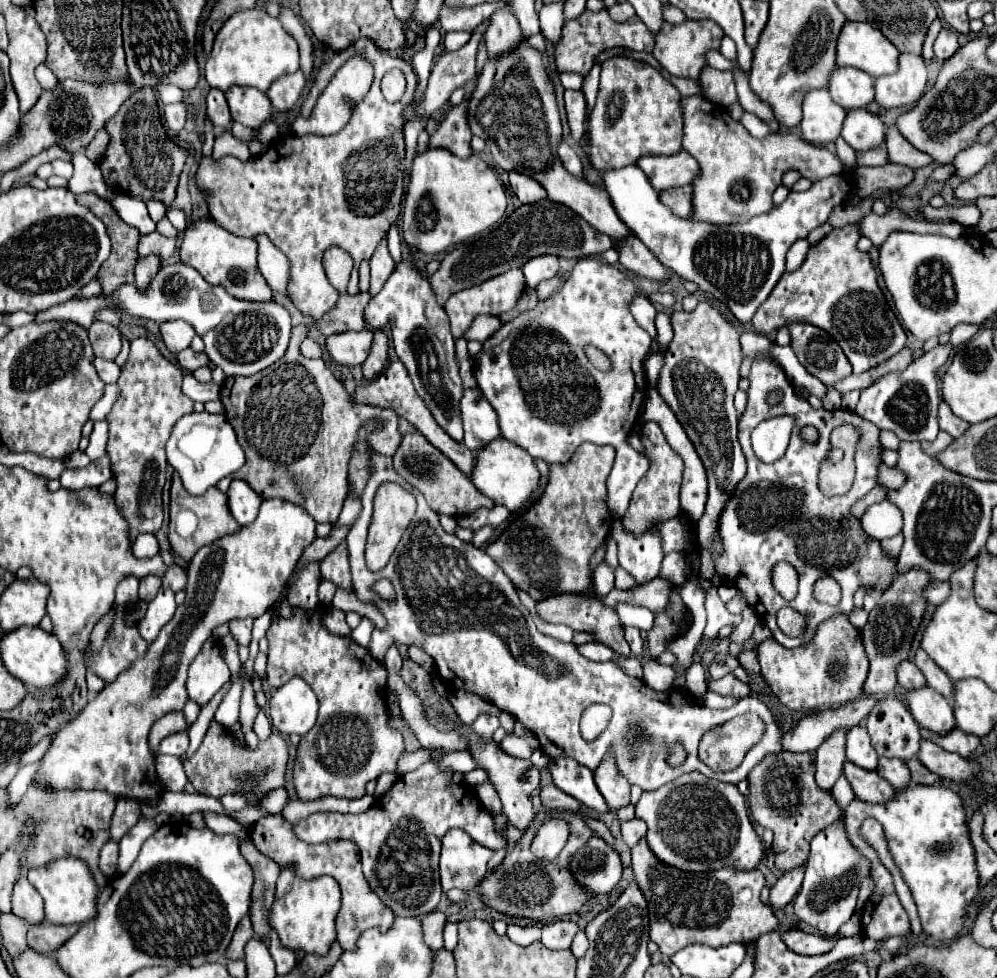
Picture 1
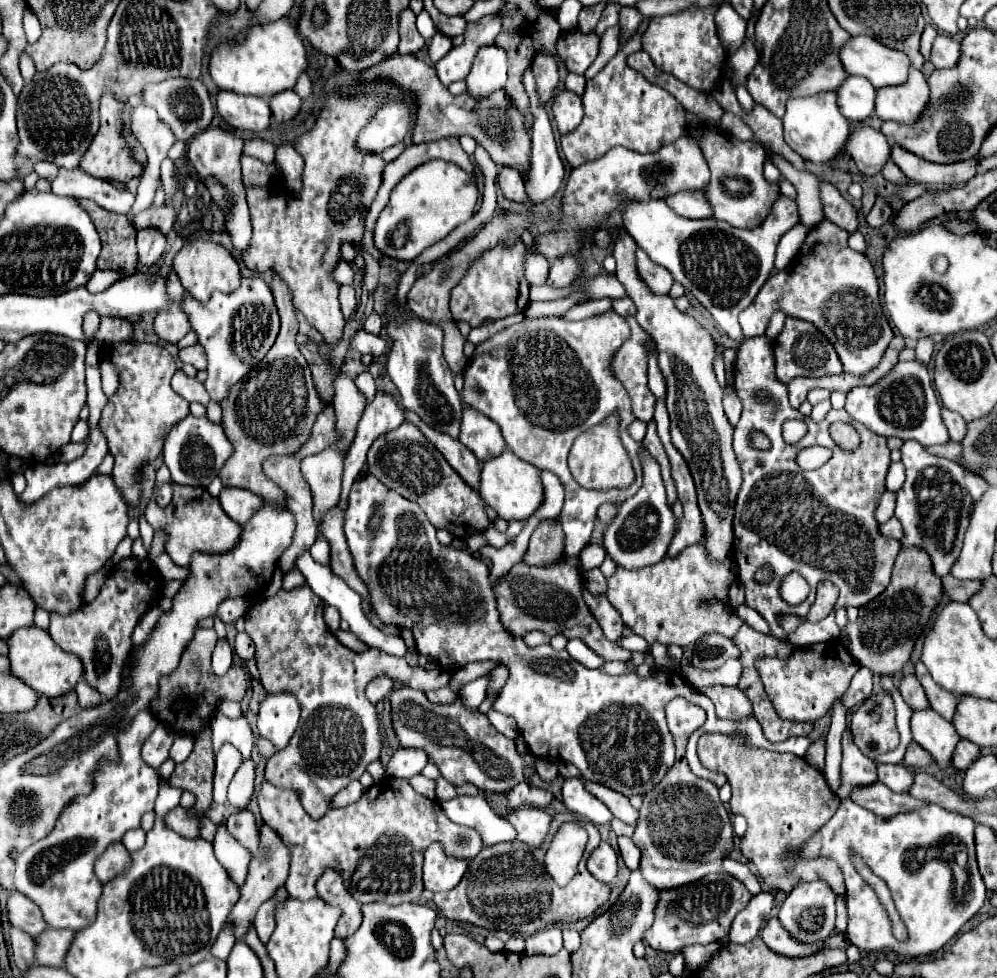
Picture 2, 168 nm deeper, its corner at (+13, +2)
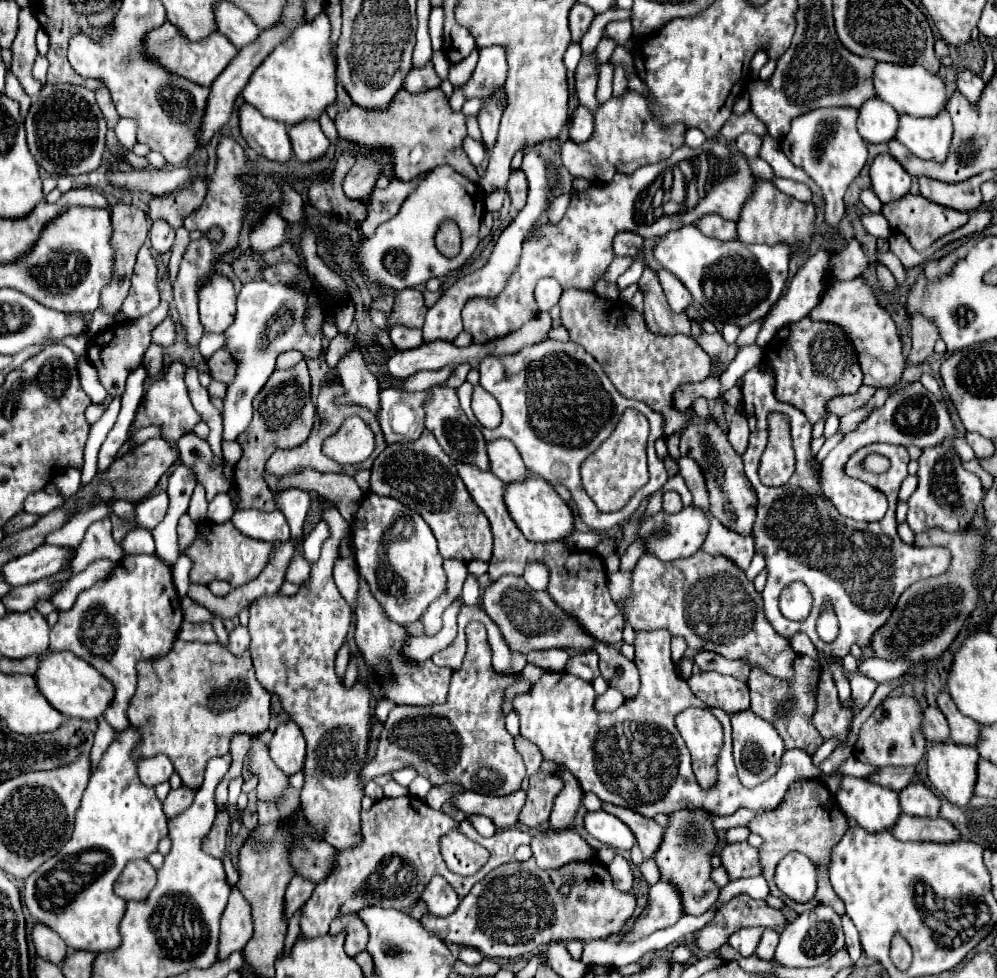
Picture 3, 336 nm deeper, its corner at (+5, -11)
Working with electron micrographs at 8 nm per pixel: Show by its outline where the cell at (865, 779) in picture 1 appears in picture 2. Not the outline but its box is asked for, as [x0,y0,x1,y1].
[852,781,924,819]

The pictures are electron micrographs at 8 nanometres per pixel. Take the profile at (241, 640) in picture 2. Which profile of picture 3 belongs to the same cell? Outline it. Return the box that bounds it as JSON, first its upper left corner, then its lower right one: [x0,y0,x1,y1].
[228,626,250,654]

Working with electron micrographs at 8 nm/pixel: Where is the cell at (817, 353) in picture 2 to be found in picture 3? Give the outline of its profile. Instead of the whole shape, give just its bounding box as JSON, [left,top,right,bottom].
[764,316,864,422]

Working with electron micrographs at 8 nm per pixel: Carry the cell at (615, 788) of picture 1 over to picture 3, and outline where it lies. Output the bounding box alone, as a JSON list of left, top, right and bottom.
[602,804,664,860]

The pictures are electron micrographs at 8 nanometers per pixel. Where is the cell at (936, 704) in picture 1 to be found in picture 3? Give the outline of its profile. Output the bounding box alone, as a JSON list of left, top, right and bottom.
[926,744,978,806]

